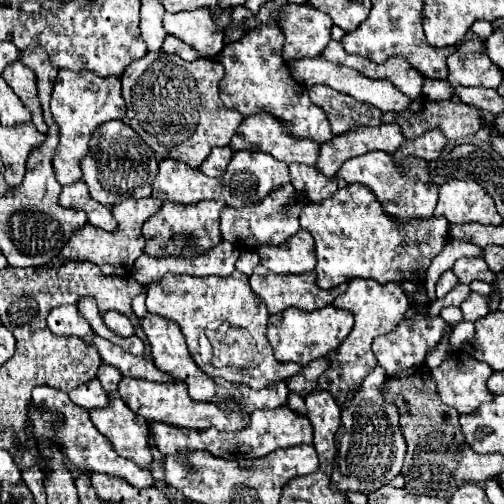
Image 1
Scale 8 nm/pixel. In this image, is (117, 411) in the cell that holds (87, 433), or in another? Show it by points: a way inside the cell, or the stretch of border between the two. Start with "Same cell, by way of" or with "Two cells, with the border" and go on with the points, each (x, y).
Two cells, with the border (90, 411), (90, 418), (94, 426), (106, 438), (109, 438), (114, 450), (122, 458), (127, 458), (138, 464), (138, 466), (150, 471)

